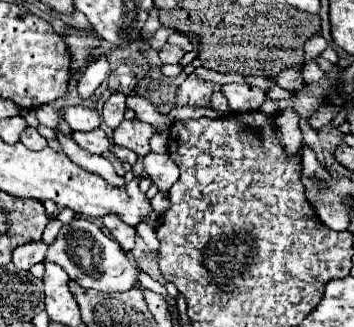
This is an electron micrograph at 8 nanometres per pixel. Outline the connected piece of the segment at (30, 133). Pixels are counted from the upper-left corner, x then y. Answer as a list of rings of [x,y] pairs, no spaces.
[[[30,126],[22,132],[20,140],[22,140],[24,146],[28,146],[28,148],[32,148],[32,150],[42,150],[42,148],[46,146],[46,138],[42,138],[42,136],[38,134],[38,130],[36,130],[36,128],[30,128]]]

